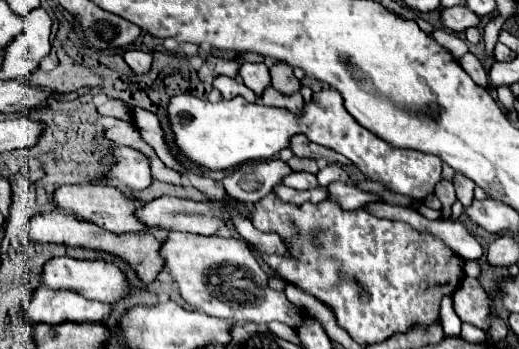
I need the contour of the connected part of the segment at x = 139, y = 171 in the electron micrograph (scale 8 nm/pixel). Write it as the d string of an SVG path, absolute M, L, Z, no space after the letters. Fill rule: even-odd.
M113 146L109 154L115 158L115 164L99 180L93 180L95 184L115 186L121 192L139 192L151 184L149 160L141 152L127 146Z

